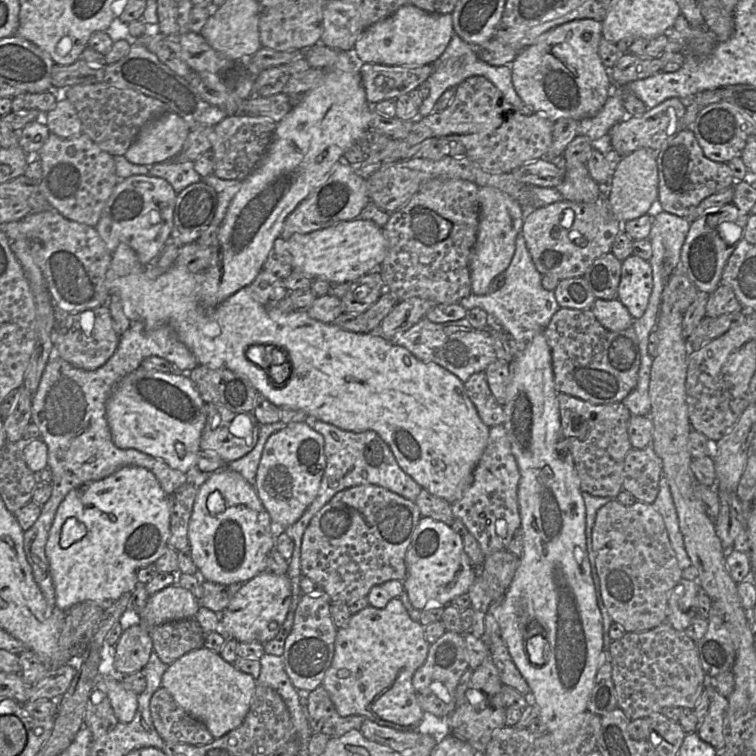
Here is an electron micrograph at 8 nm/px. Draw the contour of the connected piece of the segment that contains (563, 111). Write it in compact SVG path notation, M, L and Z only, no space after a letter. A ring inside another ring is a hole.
M575 19L569 22L566 22L564 24L555 26L554 28L544 32L539 37L537 37L533 43L529 44L525 48L523 48L521 51L518 52L517 56L513 60L511 64L508 64L511 68L511 80L512 84L514 86L514 89L516 93L518 94L521 101L530 107L534 113L541 114L545 117L547 117L549 120L553 121L554 123L562 118L570 118L575 120L582 120L587 117L592 117L595 114L597 114L600 109L605 104L607 98L612 92L612 83L611 78L609 75L609 71L606 67L604 67L598 53L598 45L599 40L601 39L601 30L602 30L602 23L599 21L596 21L594 19ZM583 33L589 33L590 38L588 40L584 40Z

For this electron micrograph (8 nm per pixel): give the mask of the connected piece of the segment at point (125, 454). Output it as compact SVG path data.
M135 321L120 337L114 354L96 370L76 368L54 355L48 361L38 389L33 395L31 422L38 427L40 439L48 448L47 467L52 471L52 493L41 507L36 522L24 532L24 552L34 580L50 609L57 607L45 545L57 509L71 490L101 480L127 466L143 467L152 472L167 495L171 495L188 481L199 486L208 476L197 469L192 473L182 473L170 468L161 459L135 449L120 449L113 443L106 417L107 401L120 380L138 369L142 361L150 356L167 360L180 373L189 373L198 365L196 357L180 342L170 326L164 324L148 329L142 321Z

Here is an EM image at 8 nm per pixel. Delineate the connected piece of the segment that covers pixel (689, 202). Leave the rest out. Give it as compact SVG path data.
M684 128L676 135L669 138L656 153L660 208L668 213L686 218L690 222L693 210L707 197L734 187L735 179L727 163L716 162L708 159L703 153L694 132Z

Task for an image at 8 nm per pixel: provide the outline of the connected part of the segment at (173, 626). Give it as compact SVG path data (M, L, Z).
M194 619L169 621L149 628L153 650L167 666L184 654L203 647L206 636L200 624Z

